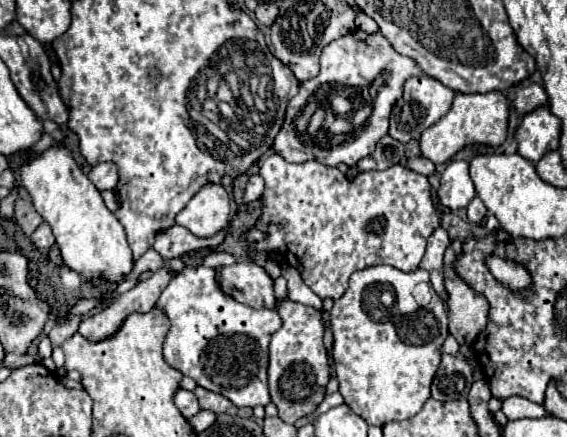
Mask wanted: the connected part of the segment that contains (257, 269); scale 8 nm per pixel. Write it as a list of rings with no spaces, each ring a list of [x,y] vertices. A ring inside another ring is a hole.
[[[237,262],[217,270],[217,282],[223,294],[253,308],[275,308],[273,280],[263,266],[255,262]]]

